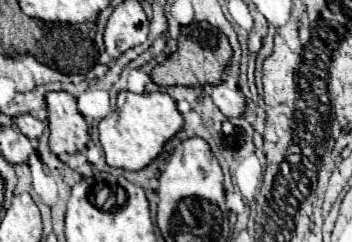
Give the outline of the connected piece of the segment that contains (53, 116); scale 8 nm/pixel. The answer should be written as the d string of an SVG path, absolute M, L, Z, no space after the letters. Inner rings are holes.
M65 91L47 93L45 103L51 153L71 155L75 151L83 151L89 139L89 129L83 115L77 111L75 97Z

